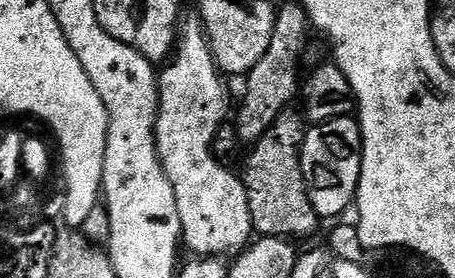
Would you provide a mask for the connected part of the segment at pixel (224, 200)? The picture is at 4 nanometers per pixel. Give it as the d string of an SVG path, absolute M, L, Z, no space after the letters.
M184 20L177 33L173 56L162 66L159 79L159 114L155 116L155 149L163 164L165 175L175 192L177 215L183 224L182 244L200 257L217 257L234 254L248 244L252 236L251 216L247 188L211 154L215 132L227 113L227 93L223 90L224 74L215 62L215 55L207 39L207 33L198 20Z

